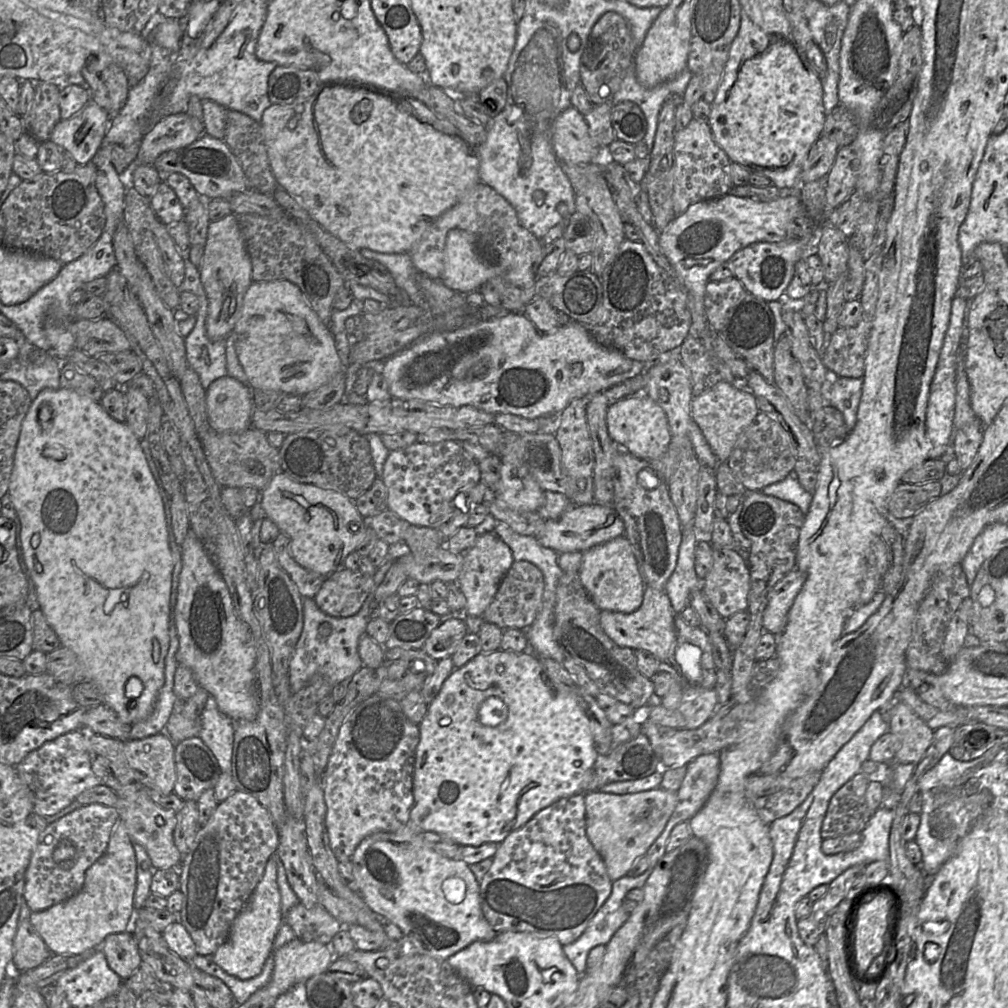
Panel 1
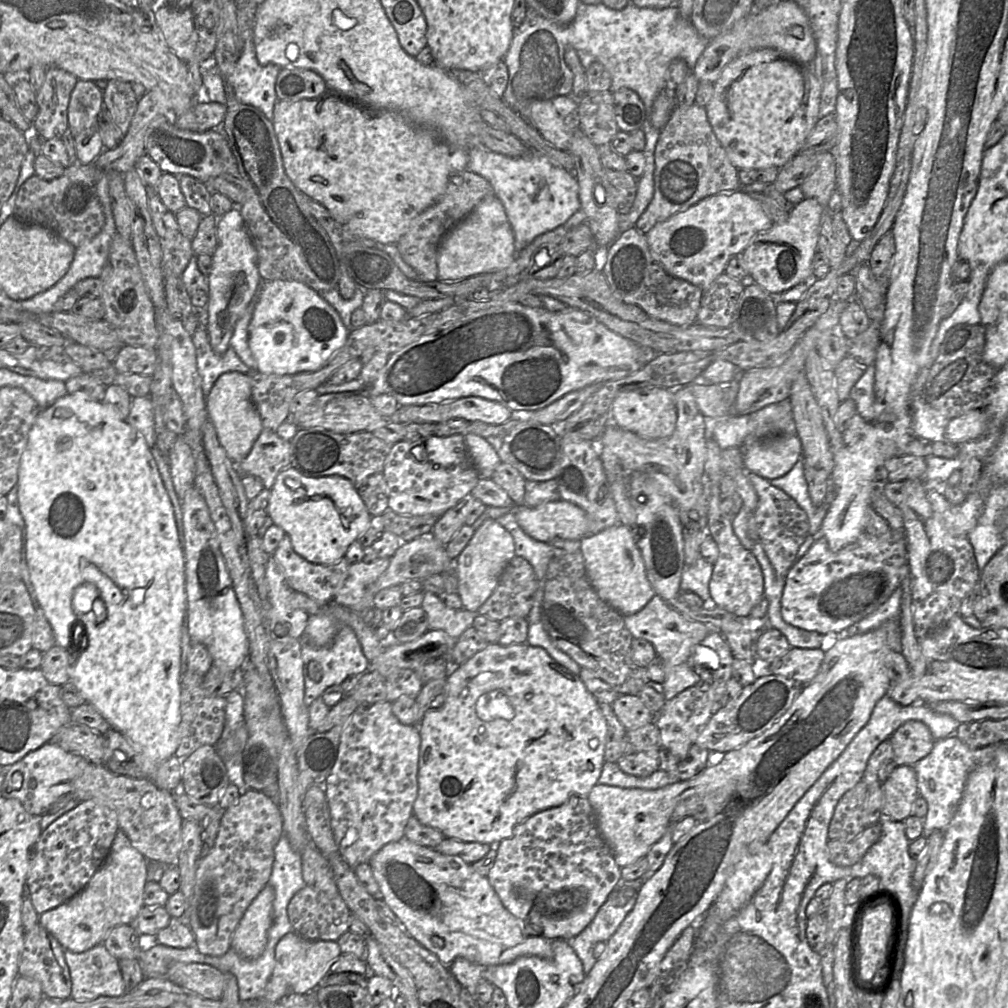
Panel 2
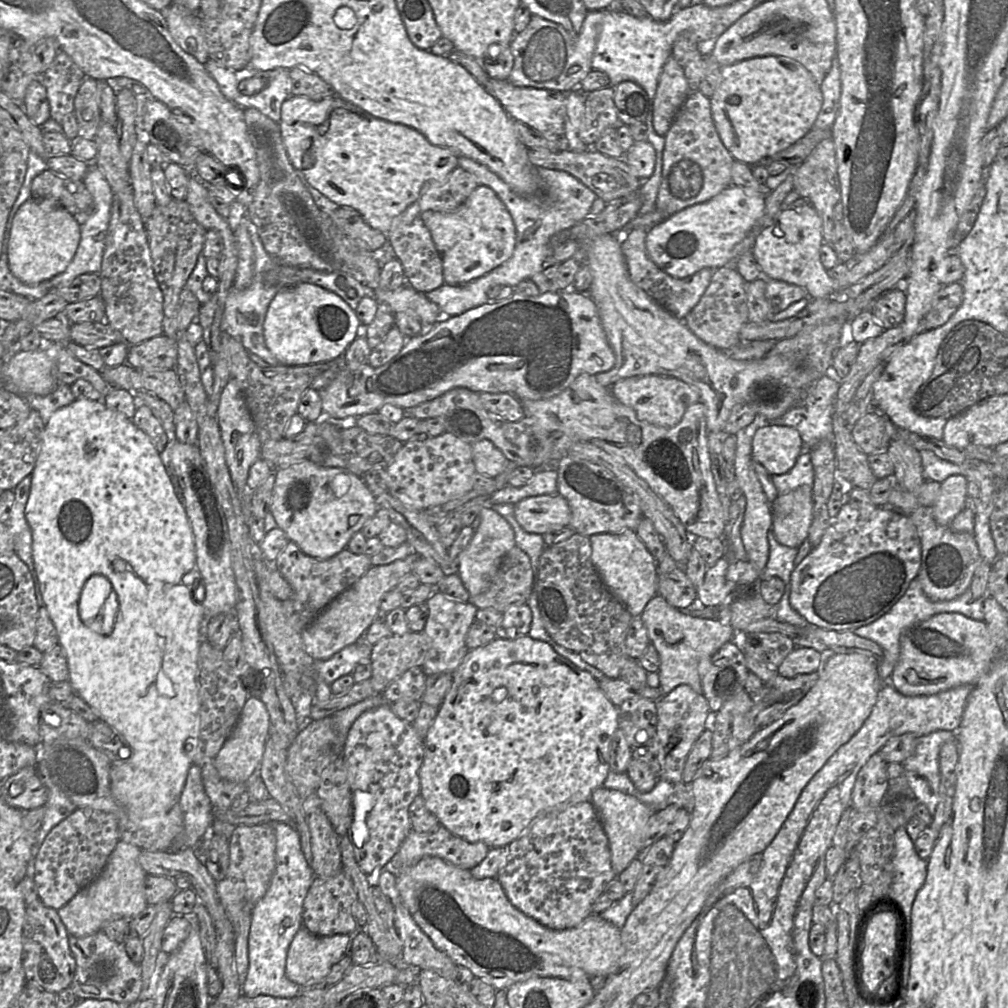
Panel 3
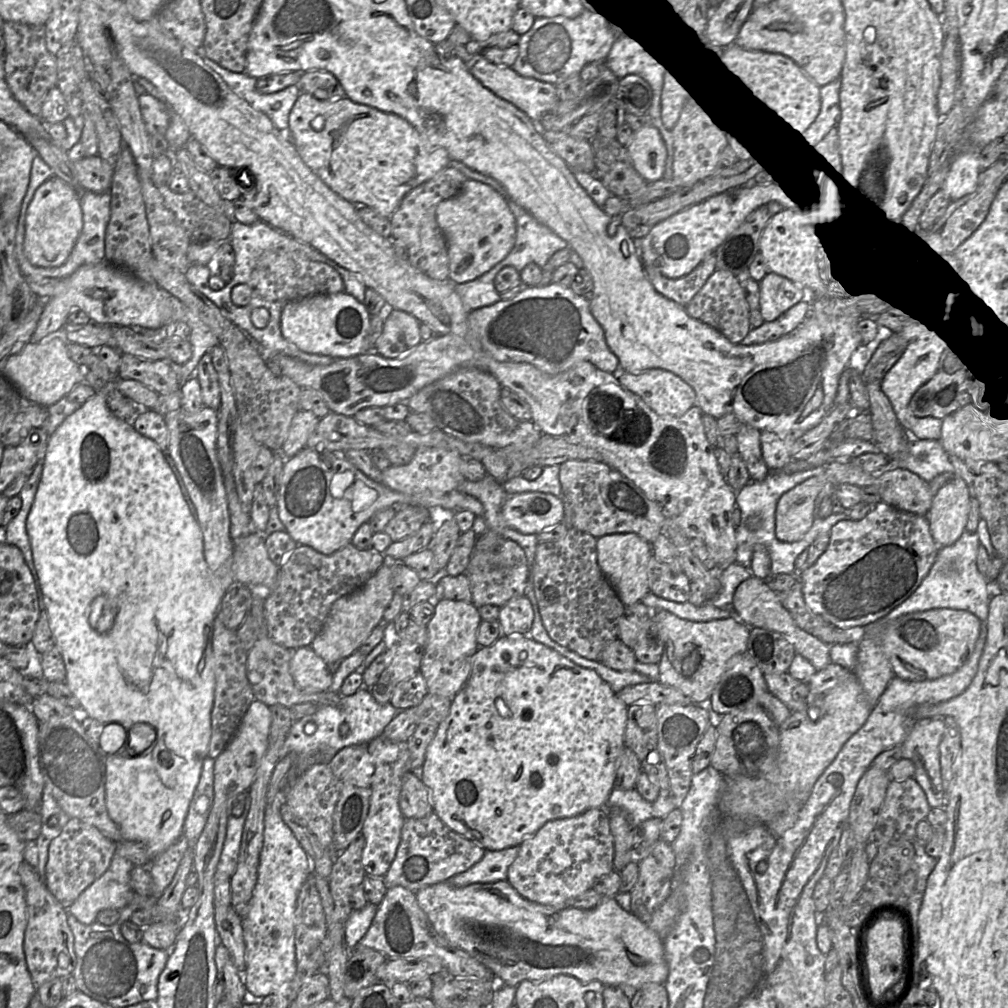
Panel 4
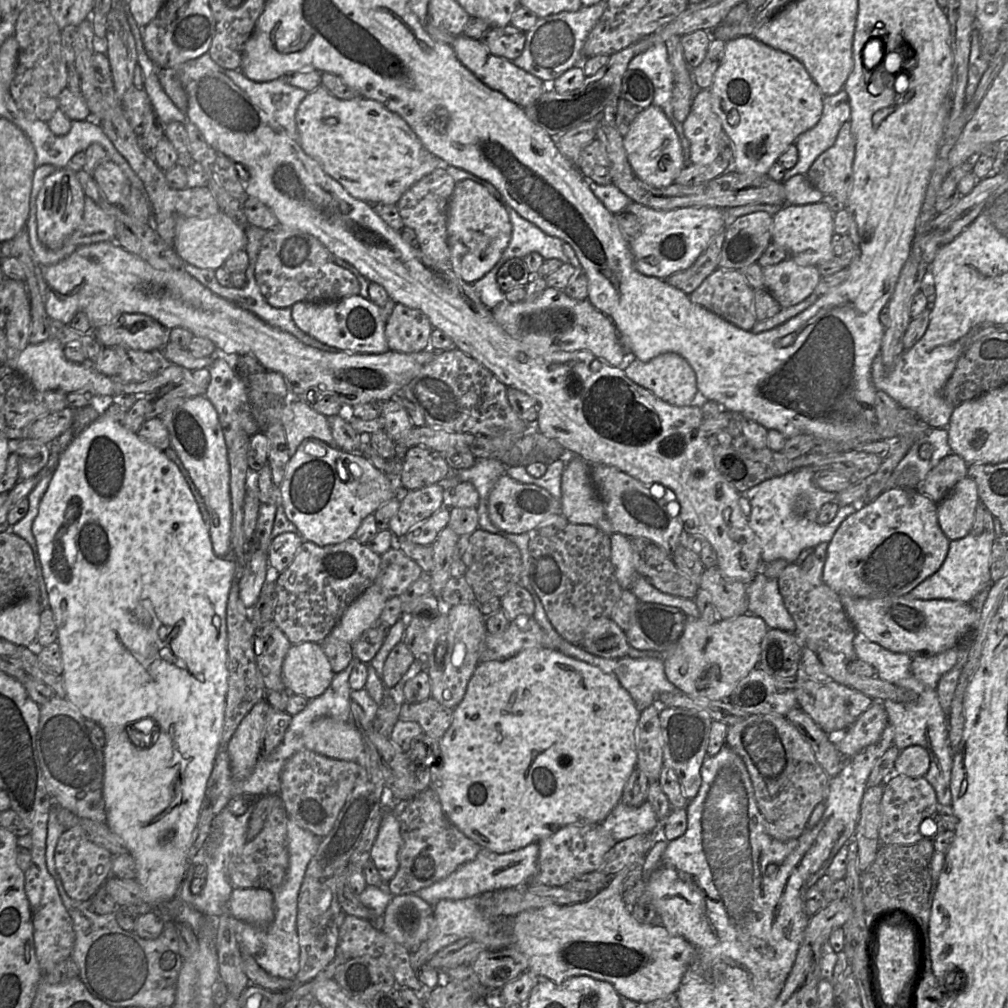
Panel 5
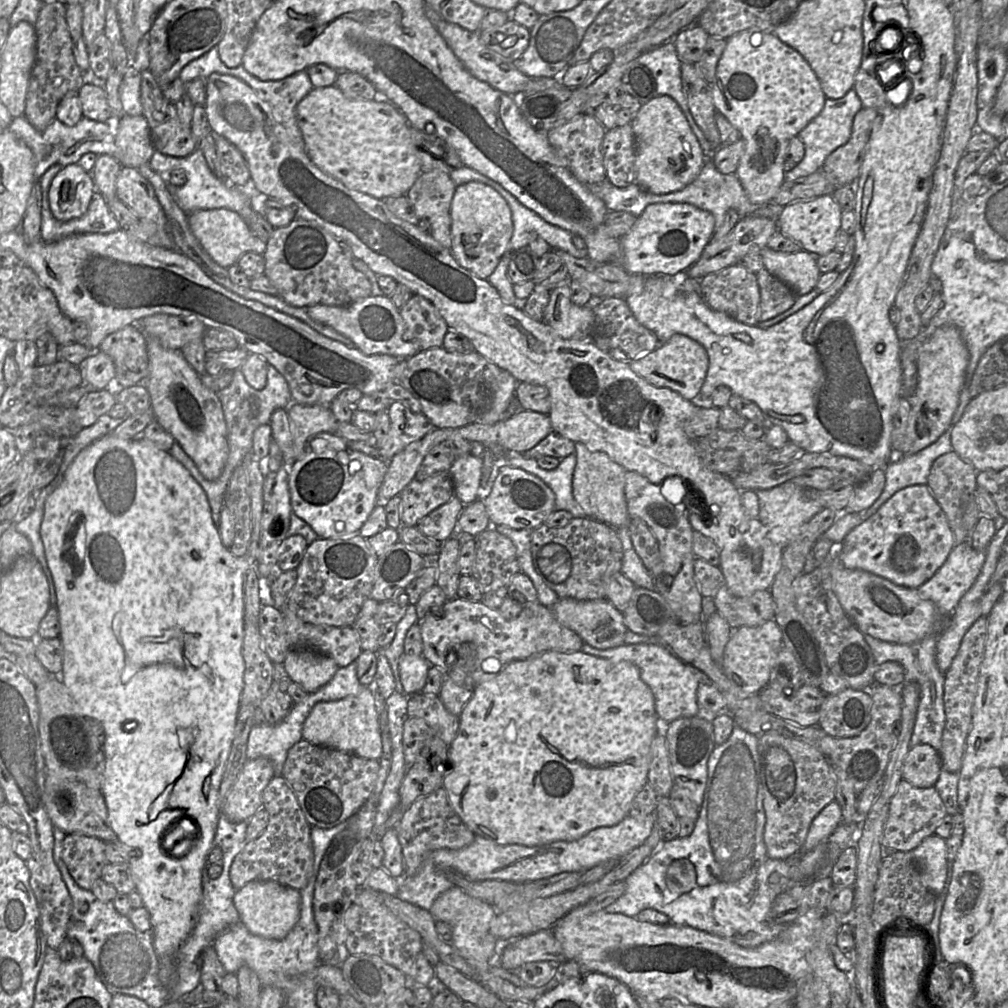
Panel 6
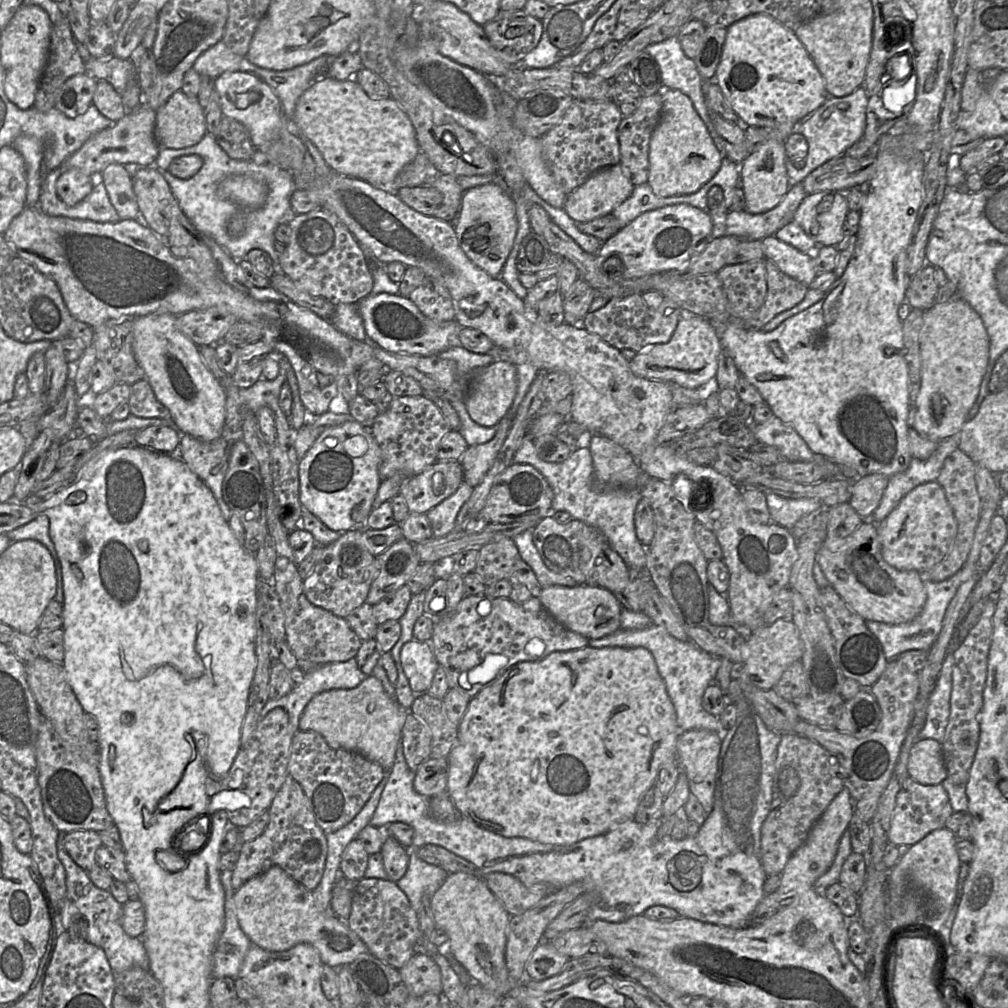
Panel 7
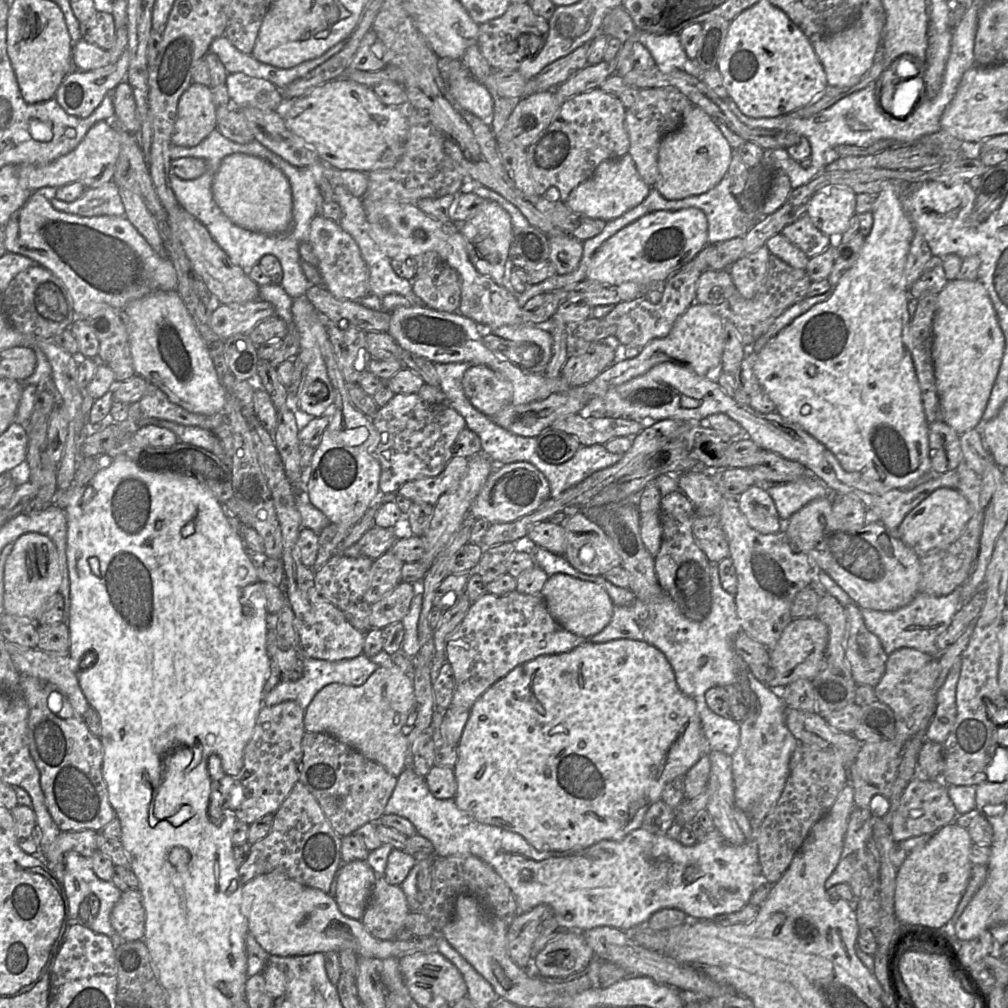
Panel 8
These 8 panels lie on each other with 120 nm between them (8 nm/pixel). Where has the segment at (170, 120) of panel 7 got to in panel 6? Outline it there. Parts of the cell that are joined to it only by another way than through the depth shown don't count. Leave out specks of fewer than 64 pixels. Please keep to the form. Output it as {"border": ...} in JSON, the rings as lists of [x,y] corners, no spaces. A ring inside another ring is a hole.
{"border":[[[175,103],[167,105],[165,120],[151,130],[151,137],[154,148],[171,157],[187,156],[198,147],[190,127],[180,123]]]}

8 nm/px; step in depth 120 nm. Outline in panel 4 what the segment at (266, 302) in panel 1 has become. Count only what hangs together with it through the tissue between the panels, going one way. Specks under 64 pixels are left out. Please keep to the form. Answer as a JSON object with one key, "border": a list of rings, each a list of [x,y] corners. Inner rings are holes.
{"border":[[[345,292],[317,294],[284,304],[281,332],[286,340],[303,352],[337,359],[351,358],[363,354],[363,342],[368,334],[370,319],[364,304]]]}

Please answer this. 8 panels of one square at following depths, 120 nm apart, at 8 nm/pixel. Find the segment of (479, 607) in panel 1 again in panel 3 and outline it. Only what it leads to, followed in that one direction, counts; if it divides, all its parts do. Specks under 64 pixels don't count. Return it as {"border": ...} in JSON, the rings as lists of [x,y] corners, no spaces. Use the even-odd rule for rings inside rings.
{"border":[[[483,506],[479,517],[481,522],[467,548],[460,556],[456,572],[470,597],[478,595],[490,586],[502,558],[515,546],[514,533],[507,521],[490,506]]]}

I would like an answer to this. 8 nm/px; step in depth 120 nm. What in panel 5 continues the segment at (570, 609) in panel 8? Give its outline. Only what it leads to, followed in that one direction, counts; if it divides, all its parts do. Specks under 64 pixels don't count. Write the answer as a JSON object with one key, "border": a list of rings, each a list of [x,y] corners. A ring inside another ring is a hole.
{"border":[[[596,618],[585,629],[582,648],[593,655],[619,659],[627,656],[629,647],[626,632],[611,618]]]}

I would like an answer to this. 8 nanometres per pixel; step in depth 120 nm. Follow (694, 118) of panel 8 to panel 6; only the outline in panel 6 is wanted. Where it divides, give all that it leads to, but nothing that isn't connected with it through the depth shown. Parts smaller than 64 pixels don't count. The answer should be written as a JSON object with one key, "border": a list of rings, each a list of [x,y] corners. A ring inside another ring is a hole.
{"border":[[[657,95],[645,103],[631,122],[635,136],[635,183],[652,194],[683,189],[700,174],[707,158],[678,103],[668,95]]]}

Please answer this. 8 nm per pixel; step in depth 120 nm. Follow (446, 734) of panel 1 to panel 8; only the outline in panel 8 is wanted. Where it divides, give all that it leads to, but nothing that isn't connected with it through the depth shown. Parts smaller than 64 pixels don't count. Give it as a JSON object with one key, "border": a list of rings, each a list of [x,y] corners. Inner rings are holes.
{"border":[[[629,639],[600,644],[587,641],[570,652],[542,655],[518,665],[490,686],[473,704],[457,747],[458,759],[453,768],[457,807],[480,823],[520,834],[540,851],[556,852],[583,849],[604,840],[620,840],[641,828],[646,810],[661,799],[665,785],[674,779],[683,779],[687,771],[708,752],[696,703],[679,689],[665,655],[652,645]]]}

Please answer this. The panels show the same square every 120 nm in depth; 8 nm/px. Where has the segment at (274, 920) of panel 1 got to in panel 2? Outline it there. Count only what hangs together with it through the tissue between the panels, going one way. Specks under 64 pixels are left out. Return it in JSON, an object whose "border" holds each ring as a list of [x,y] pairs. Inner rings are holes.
{"border":[[[267,884],[245,911],[231,941],[231,949],[240,957],[252,960],[264,951],[272,923],[274,898],[274,889]]]}

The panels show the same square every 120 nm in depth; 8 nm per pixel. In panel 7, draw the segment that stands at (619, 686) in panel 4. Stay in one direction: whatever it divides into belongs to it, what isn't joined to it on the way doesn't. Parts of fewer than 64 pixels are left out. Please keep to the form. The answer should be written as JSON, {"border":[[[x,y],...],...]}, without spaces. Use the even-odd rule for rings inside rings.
{"border":[[[653,624],[645,629],[619,629],[602,638],[589,639],[588,646],[593,648],[643,647],[647,649],[653,655],[658,672],[665,683],[667,694],[676,712],[677,725],[680,731],[704,729],[725,735],[726,731],[719,718],[708,713],[702,705],[703,694],[706,688],[715,681],[716,674],[721,665],[721,658],[700,649],[690,640],[680,641],[670,635],[665,628]]]}

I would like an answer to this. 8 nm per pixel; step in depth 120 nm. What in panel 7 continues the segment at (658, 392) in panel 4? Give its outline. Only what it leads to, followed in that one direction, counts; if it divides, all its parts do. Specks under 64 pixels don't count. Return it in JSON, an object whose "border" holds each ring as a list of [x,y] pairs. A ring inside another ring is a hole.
{"border":[[[681,311],[681,317],[670,340],[640,351],[629,361],[629,366],[637,377],[697,389],[716,376],[721,349],[714,322],[691,312]]]}

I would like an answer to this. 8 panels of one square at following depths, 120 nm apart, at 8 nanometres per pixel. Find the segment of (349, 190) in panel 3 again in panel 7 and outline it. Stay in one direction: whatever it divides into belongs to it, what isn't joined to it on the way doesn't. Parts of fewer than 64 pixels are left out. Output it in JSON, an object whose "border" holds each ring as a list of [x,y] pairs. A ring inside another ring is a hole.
{"border":[[[323,75],[319,79],[315,80],[312,83],[312,85],[300,97],[296,105],[293,122],[299,133],[303,135],[306,139],[308,139],[318,149],[323,159],[325,160],[325,162],[331,168],[332,171],[342,176],[352,177],[366,181],[375,187],[379,187],[379,189],[389,189],[389,187],[394,182],[398,174],[402,171],[402,169],[406,165],[408,165],[420,151],[414,127],[409,117],[398,105],[398,103],[391,98],[389,99],[370,98],[354,79],[340,81],[333,79],[327,75]]]}

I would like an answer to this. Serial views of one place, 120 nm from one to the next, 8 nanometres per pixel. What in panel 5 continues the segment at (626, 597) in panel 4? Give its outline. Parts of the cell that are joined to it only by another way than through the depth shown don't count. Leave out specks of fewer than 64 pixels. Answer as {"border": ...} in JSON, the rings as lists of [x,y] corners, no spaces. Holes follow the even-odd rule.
{"border":[[[620,533],[610,535],[610,560],[622,590],[631,589],[637,572],[634,566],[631,539]]]}

